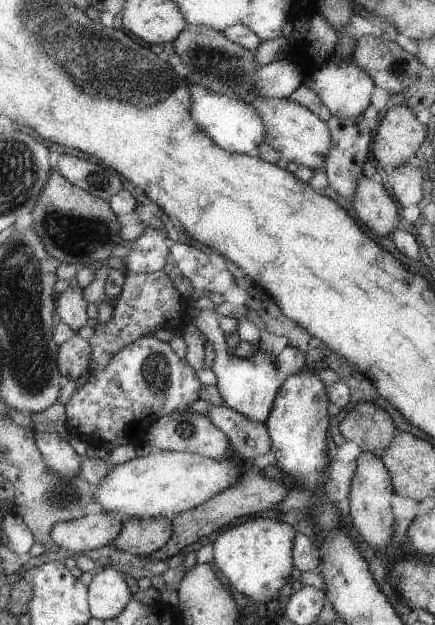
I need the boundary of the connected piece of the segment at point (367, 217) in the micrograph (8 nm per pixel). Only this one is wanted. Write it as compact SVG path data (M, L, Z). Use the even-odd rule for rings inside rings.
M377 177L361 178L351 205L364 226L373 228L379 236L391 237L401 220L399 202Z

